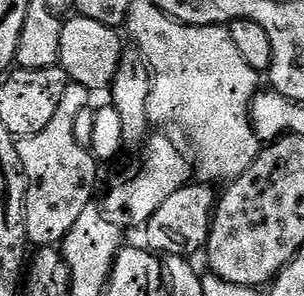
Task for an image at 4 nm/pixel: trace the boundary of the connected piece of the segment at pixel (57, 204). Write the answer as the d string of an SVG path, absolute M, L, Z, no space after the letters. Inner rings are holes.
M70 82L48 126L39 130L39 134L23 136L16 141L17 157L21 163L21 171L25 173L25 239L37 248L60 245L61 241L67 238L71 226L75 226L79 214L83 214L83 210L87 210L94 203L97 160L92 156L94 153L90 149L75 142L75 117L78 116L79 110L90 107L89 96L90 89Z

